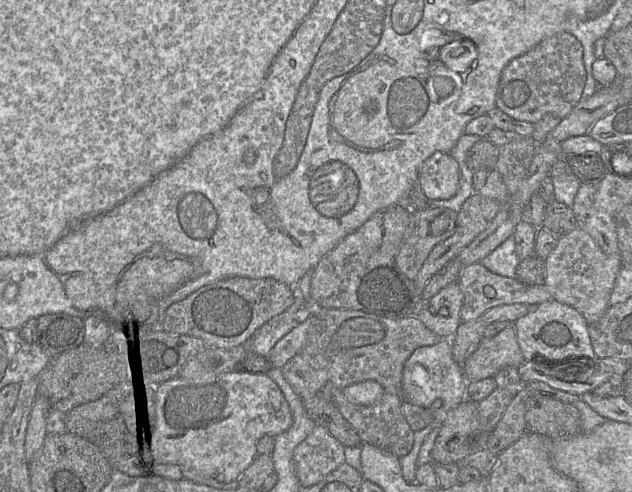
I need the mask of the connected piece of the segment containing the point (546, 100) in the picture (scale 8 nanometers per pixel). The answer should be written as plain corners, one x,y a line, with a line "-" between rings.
561,31
507,64
500,77
496,108
514,120
532,124
546,114
565,118
582,100
586,77
583,46
575,36

